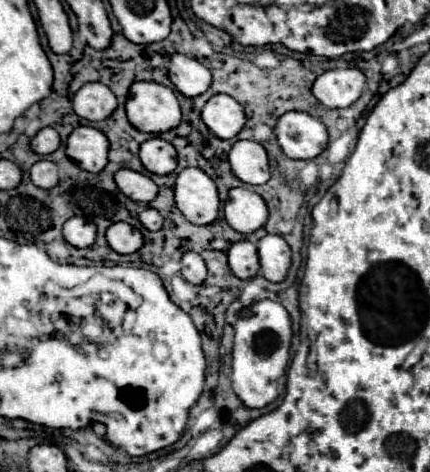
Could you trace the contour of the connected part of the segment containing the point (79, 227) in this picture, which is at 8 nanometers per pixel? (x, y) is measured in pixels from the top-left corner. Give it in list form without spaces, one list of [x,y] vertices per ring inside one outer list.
[[[71,217],[63,225],[63,237],[73,247],[91,247],[95,241],[95,223],[85,217]]]

